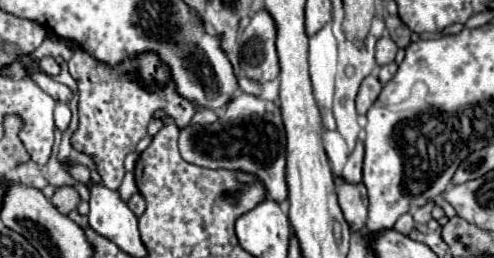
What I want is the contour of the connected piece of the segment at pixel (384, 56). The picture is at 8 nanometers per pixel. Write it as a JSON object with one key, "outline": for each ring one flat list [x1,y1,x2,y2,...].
{"outline":[[383,33,383,37,377,41,377,49,375,49,375,59,379,65,387,65,395,61,395,53,397,53,397,45,395,41,389,37,389,33]]}

